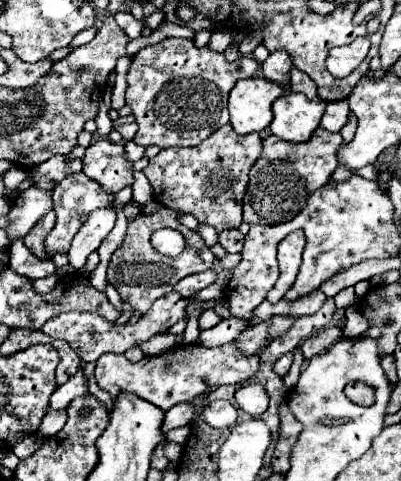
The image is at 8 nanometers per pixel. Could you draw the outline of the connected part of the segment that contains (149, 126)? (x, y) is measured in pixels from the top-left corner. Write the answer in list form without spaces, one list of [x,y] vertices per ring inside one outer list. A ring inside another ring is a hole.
[[[166,38],[160,44],[146,46],[132,56],[132,64],[128,70],[128,88],[126,88],[126,104],[132,108],[136,116],[138,132],[134,142],[140,146],[156,144],[160,148],[170,146],[198,146],[218,128],[228,122],[228,94],[240,78],[252,78],[258,70],[258,62],[254,58],[238,58],[228,62],[224,54],[216,54],[204,48],[196,48],[190,38]]]

